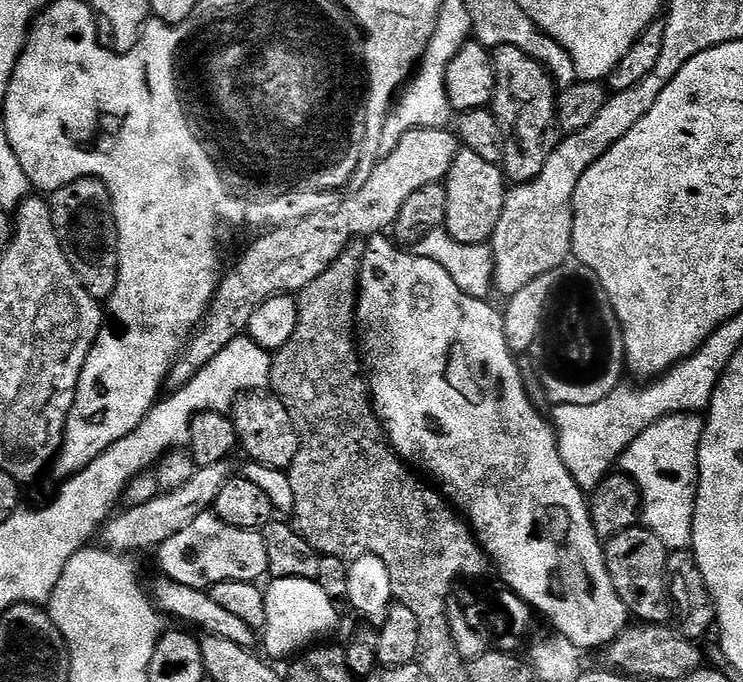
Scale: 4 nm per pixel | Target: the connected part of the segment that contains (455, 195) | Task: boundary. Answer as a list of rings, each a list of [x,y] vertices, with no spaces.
[[[461,150],[456,155],[454,166],[450,166],[446,187],[448,189],[447,232],[463,244],[488,244],[498,226],[498,220],[502,218],[504,199],[510,191],[501,165],[486,162],[482,154]]]

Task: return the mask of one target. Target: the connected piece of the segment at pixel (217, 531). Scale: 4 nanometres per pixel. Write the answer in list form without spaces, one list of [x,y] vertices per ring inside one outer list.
[[[209,510],[198,514],[190,526],[178,530],[174,538],[158,545],[160,570],[174,582],[194,590],[209,591],[218,582],[250,582],[255,584],[268,576],[268,559],[263,531],[242,530],[224,522]]]

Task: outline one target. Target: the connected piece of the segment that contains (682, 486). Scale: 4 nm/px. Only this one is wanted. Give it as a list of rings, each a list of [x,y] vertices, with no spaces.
[[[679,412],[673,416],[662,418],[650,426],[650,430],[642,430],[638,438],[623,456],[620,457],[619,467],[625,476],[631,477],[640,487],[644,497],[644,507],[642,509],[643,527],[650,529],[669,550],[684,550],[693,543],[696,530],[696,519],[694,510],[696,509],[696,488],[700,485],[700,459],[698,450],[700,449],[700,439],[704,433],[706,420],[703,415],[690,412]]]

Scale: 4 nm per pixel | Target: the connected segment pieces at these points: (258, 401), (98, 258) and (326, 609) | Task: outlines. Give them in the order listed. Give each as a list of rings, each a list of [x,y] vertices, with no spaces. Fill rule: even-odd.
[[[268,390],[246,392],[236,401],[230,415],[236,423],[236,439],[239,447],[244,448],[249,461],[265,464],[271,468],[287,470],[292,467],[294,458],[298,458],[300,432],[290,410],[286,410],[283,400]]]
[[[87,176],[51,193],[50,203],[60,240],[75,253],[72,264],[80,279],[92,296],[101,302],[107,301],[114,294],[120,270],[120,234],[116,230],[116,219],[112,213],[110,190],[98,178]]]
[[[282,578],[272,580],[269,585],[264,594],[266,622],[262,629],[262,648],[264,644],[263,651],[273,661],[303,653],[319,641],[316,640],[319,636],[326,635],[335,626],[337,601],[331,600],[320,584],[302,578]]]

